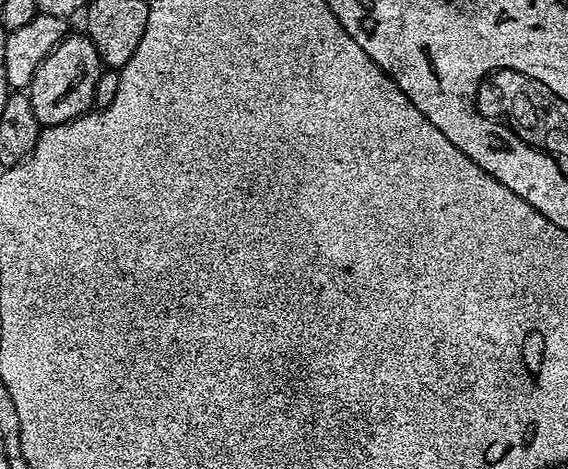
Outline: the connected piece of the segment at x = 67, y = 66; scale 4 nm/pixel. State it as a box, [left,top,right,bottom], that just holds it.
[26,32,102,126]

